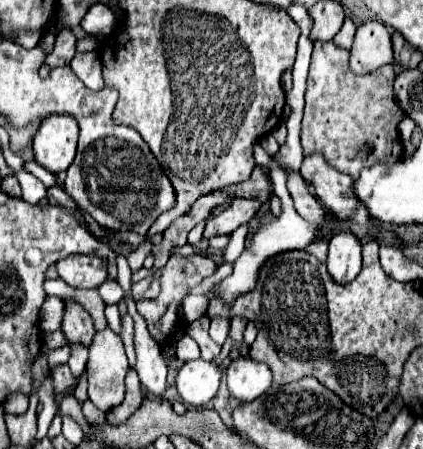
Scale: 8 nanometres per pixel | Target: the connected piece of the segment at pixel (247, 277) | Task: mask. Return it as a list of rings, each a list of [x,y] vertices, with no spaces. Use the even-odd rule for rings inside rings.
[[[259,142],[255,143],[253,149],[253,157],[256,160],[256,164],[259,166],[267,166],[270,170],[274,193],[279,197],[282,203],[281,215],[275,217],[275,219],[269,221],[269,223],[263,223],[263,225],[255,231],[255,235],[251,237],[251,245],[249,245],[249,247],[241,253],[241,257],[233,263],[232,275],[228,276],[208,293],[208,298],[211,299],[215,296],[219,296],[223,298],[227,305],[231,305],[240,294],[247,293],[255,288],[261,267],[263,267],[271,257],[275,257],[275,255],[279,255],[279,253],[285,253],[285,251],[305,249],[307,245],[311,245],[311,243],[315,243],[319,237],[323,237],[329,229],[333,229],[335,219],[337,219],[337,215],[333,215],[329,209],[325,209],[325,221],[323,221],[321,225],[309,223],[309,221],[305,221],[303,217],[299,217],[299,215],[295,213],[294,203],[291,197],[289,197],[289,191],[287,191],[286,173],[273,163],[271,156],[266,153]],[[297,243],[305,243],[305,245],[297,245]]]

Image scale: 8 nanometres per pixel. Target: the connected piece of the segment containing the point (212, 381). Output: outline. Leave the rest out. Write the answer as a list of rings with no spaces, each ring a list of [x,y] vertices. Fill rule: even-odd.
[[[203,359],[187,361],[175,377],[175,389],[183,403],[203,407],[215,397],[219,389],[219,379],[221,367],[217,367],[215,363]]]

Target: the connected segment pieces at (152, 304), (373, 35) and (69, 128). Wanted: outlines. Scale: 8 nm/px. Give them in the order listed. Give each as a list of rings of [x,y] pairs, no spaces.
[[[171,255],[167,265],[154,274],[154,278],[161,283],[161,293],[159,293],[157,299],[147,301],[141,298],[141,294],[145,293],[150,287],[151,281],[149,278],[132,284],[131,291],[137,299],[136,309],[139,315],[147,321],[147,329],[149,329],[151,337],[155,337],[157,341],[165,341],[171,335],[173,327],[181,323],[181,301],[183,301],[183,297],[189,293],[191,287],[199,285],[203,277],[215,273],[215,269],[217,269],[217,263],[209,257],[203,257],[203,255],[189,255],[189,257]]]
[[[365,21],[357,27],[349,63],[355,75],[367,75],[387,63],[393,63],[391,33],[383,23]]]
[[[49,115],[33,139],[35,161],[51,173],[65,171],[77,151],[79,125],[73,115]]]

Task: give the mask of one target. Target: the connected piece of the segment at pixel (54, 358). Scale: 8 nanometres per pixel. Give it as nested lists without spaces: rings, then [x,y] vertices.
[[[60,347],[47,353],[49,373],[58,365],[65,365],[69,357],[69,347]]]

